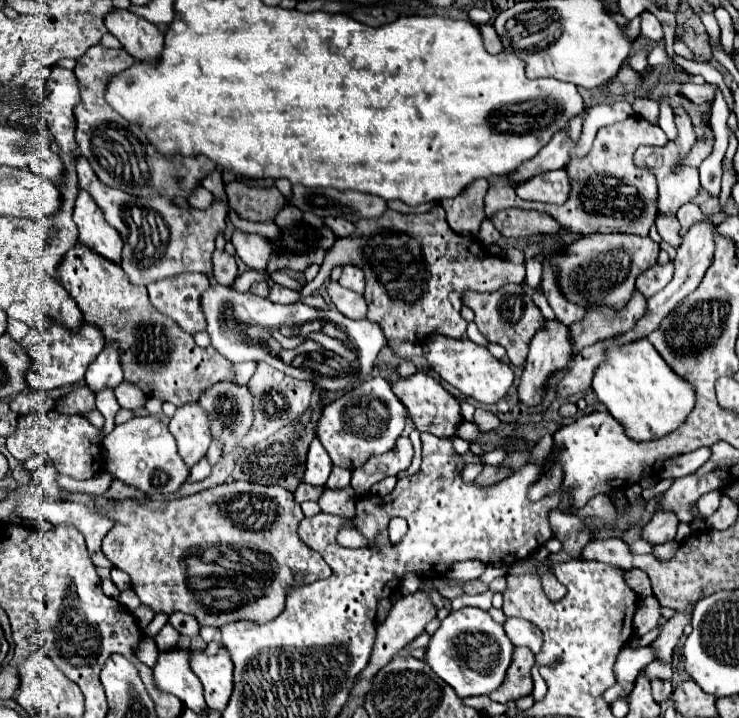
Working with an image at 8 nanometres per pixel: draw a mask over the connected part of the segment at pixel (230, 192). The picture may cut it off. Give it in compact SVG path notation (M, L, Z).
M244 182L226 184L226 196L230 208L238 212L240 218L254 222L274 222L276 214L284 208L284 196L278 188L256 188Z

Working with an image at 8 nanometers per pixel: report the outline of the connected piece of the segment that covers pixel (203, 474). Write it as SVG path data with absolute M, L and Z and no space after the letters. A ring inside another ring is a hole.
M202 458L200 462L196 462L194 468L192 468L192 472L190 472L190 482L198 482L198 480L208 478L210 468L212 468L212 464L208 462L208 458Z

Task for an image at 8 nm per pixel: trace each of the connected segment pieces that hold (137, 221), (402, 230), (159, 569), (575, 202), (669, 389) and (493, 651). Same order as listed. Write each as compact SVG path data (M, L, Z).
M76 154L76 174L78 174L78 186L90 192L94 202L102 208L106 220L110 226L114 226L122 240L124 240L124 260L122 270L128 274L132 284L150 284L160 278L176 276L182 272L202 272L206 276L212 276L212 252L214 252L214 240L220 230L226 228L226 216L228 206L214 198L212 206L206 210L196 208L178 208L172 204L166 196L154 196L154 198L140 198L130 196L126 192L120 192L118 188L110 188L94 176L94 170L84 160L84 156Z
M434 206L426 214L400 214L394 210L386 210L380 218L368 218L356 222L356 232L348 238L338 238L332 248L326 252L324 264L320 266L318 276L300 289L303 296L312 295L318 290L326 278L330 278L330 270L336 266L352 264L358 266L366 276L366 302L368 302L368 320L382 326L386 340L408 340L408 342L422 342L430 334L438 332L450 338L462 338L466 332L466 320L460 316L462 308L462 292L464 290L478 290L478 292L494 292L504 284L510 282L524 282L524 266L512 264L498 256L488 256L476 240L468 236L456 234L448 222L446 212L442 206Z
M230 482L230 484L220 484L216 488L198 492L194 496L186 496L186 498L178 498L178 500L146 500L142 504L134 502L134 500L126 500L126 502L118 502L116 506L110 506L108 512L110 518L116 520L116 526L108 532L108 538L102 540L102 552L104 556L122 572L126 572L132 580L132 590L138 594L140 602L150 606L154 612L164 612L164 614L174 614L174 612L184 612L190 614L198 620L200 626L214 626L214 628L222 628L224 624L236 622L236 620L250 620L254 624L266 624L270 620L274 620L274 616L278 616L284 610L286 604L286 594L288 590L296 584L310 584L316 582L320 578L328 578L330 576L330 566L322 560L322 556L318 556L318 552L314 552L312 548L304 546L302 540L298 538L298 524L304 518L302 508L294 502L292 492L288 492L282 486L260 486L260 484L250 484L250 482Z
M632 116L624 122L604 126L598 130L592 152L582 160L572 160L566 168L572 178L570 198L562 206L552 204L532 204L520 200L514 188L506 188L506 176L490 178L490 190L484 198L484 214L492 218L496 212L506 208L522 208L522 210L538 210L554 216L564 230L572 234L636 234L648 236L650 226L658 216L656 208L656 178L634 164L634 152L638 146L664 146L668 142L666 134L658 126L650 126L640 116Z
M648 340L610 348L610 356L594 374L592 390L608 412L622 424L630 440L654 440L674 432L696 406L694 386L678 376Z
M460 608L450 612L440 628L432 634L430 644L426 646L424 662L446 682L450 684L460 698L490 694L496 690L512 660L514 644L510 644L504 628L496 624L486 610L480 608Z

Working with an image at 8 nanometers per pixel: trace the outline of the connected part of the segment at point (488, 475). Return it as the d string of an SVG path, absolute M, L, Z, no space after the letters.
M484 466L484 470L480 472L480 476L474 480L478 486L490 486L496 484L504 478L508 478L512 474L510 468L500 468L500 466Z

